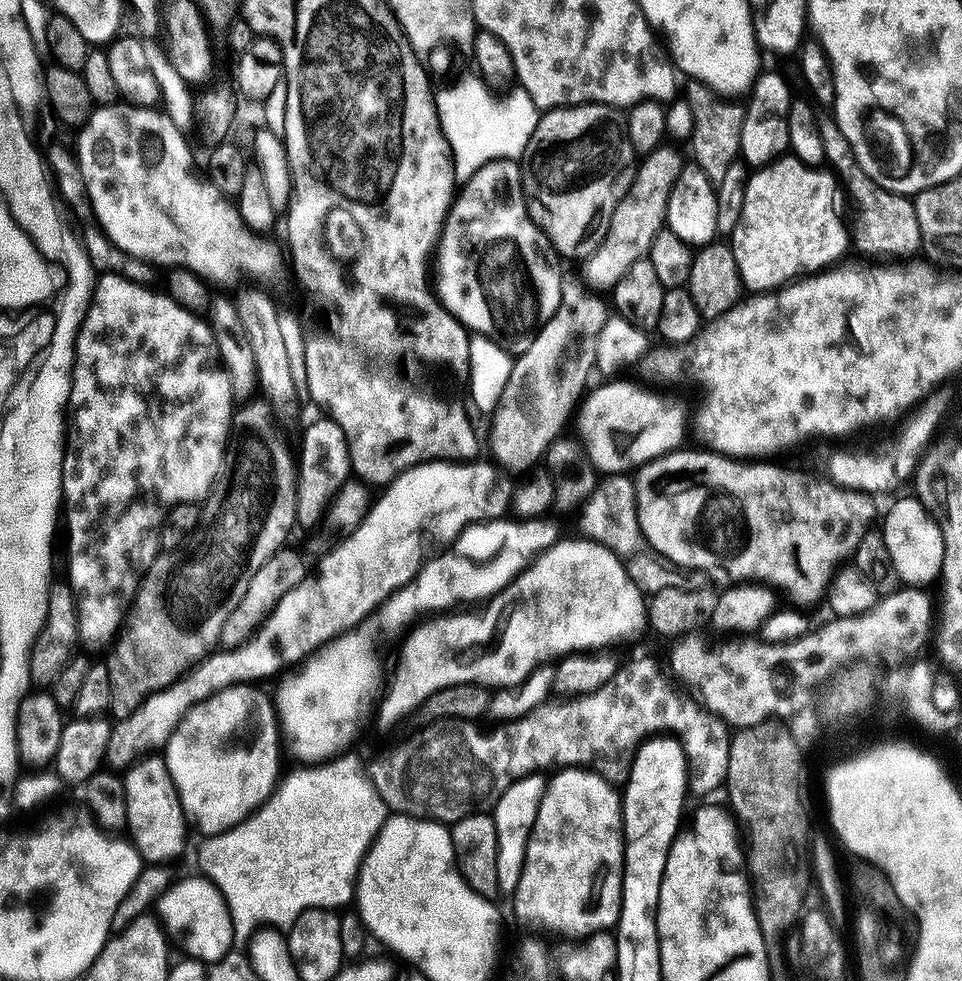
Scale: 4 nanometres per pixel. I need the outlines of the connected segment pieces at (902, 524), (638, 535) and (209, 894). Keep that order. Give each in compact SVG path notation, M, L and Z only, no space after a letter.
M908 494L892 504L884 516L882 525L886 550L890 550L890 562L896 572L897 581L904 586L928 584L939 577L942 570L942 530L938 530L936 519L926 511L915 495Z
M608 474L592 492L592 497L584 504L580 512L580 528L589 540L596 540L610 549L614 555L626 562L630 578L645 594L651 594L667 588L685 587L685 573L675 564L669 564L663 556L651 551L638 522L636 513L636 490L633 481L624 474Z
M195 875L171 883L157 900L156 914L164 930L180 940L189 957L212 963L231 951L235 932L224 896L207 877Z

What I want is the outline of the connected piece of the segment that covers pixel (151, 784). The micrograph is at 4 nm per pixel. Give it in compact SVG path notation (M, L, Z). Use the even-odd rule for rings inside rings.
M149 754L137 760L131 768L123 773L122 779L124 781L124 789L126 790L126 802L128 803L128 826L126 832L130 837L131 843L134 845L136 851L140 853L141 861L147 862L148 864L167 865L169 863L167 860L172 860L175 856L180 856L184 852L184 812L186 812L186 808L185 805L180 803L180 795L170 778L170 770L164 765L163 755Z

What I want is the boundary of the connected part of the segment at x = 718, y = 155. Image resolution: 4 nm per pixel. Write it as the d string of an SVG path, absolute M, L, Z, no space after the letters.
M688 80L682 88L682 99L690 106L690 114L694 114L694 126L690 137L692 144L692 156L695 167L710 178L714 186L719 186L722 178L726 178L726 170L730 162L734 162L740 156L740 135L742 134L742 122L744 121L745 105L740 102L729 102L727 99L718 98L702 82Z

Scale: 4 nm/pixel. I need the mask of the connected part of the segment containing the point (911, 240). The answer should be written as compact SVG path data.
M817 115L818 134L822 134L822 150L827 167L834 173L839 187L848 195L852 203L852 224L850 220L850 240L864 252L874 252L878 258L902 258L912 254L922 244L916 205L909 197L899 196L897 192L878 186L862 166L858 166L858 158L854 158L854 150L850 150L850 142L842 134L836 124L835 115Z

